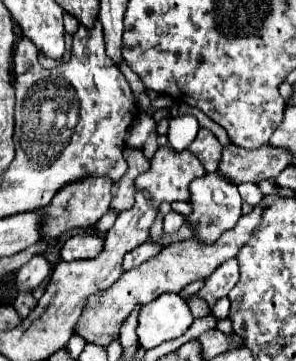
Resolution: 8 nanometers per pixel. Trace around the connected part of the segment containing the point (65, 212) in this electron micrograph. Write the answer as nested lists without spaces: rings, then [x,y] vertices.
[[[105,175],[91,177],[91,179],[77,179],[77,183],[69,183],[69,185],[61,187],[61,191],[57,191],[53,201],[45,207],[47,221],[43,227],[43,239],[47,239],[51,243],[51,249],[45,251],[43,255],[49,259],[51,265],[55,265],[55,261],[59,261],[59,251],[55,249],[55,239],[69,233],[71,229],[83,229],[83,227],[87,229],[87,227],[95,225],[97,219],[109,209],[109,203],[111,203],[111,183],[109,183],[109,179],[105,179]]]

